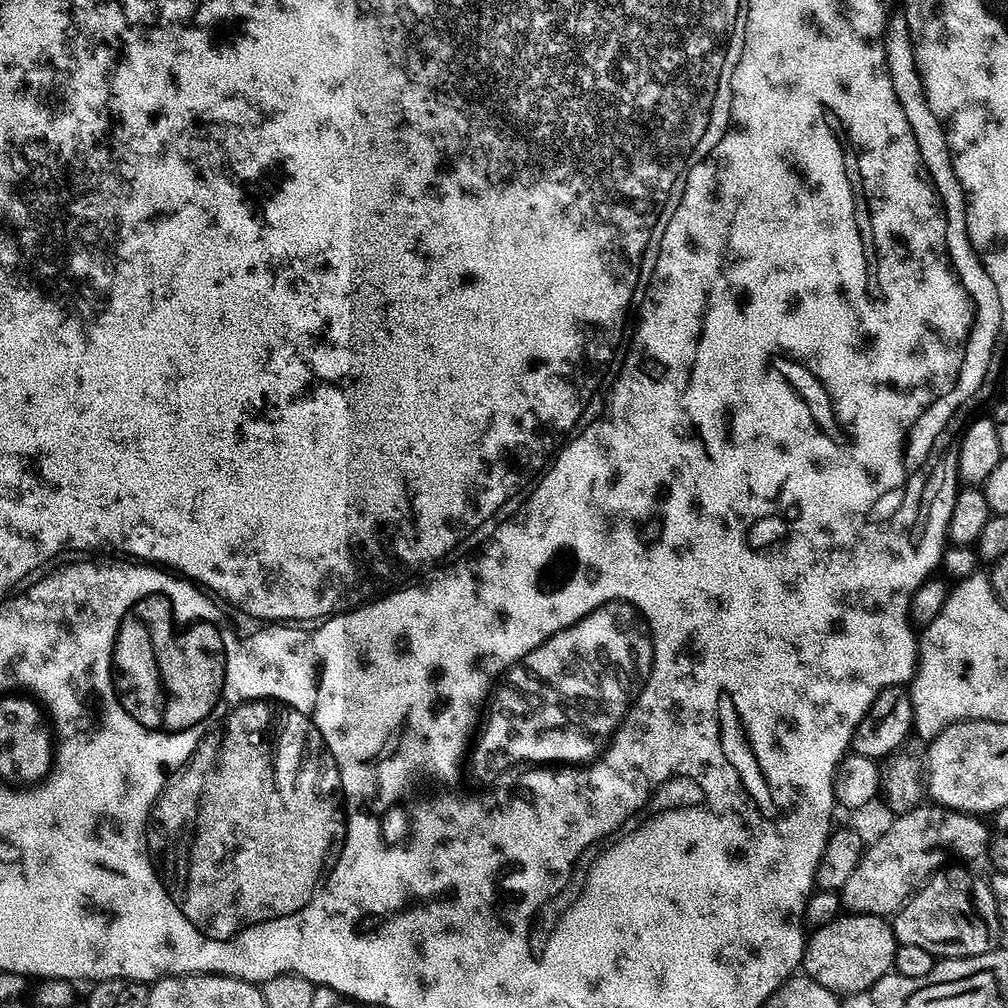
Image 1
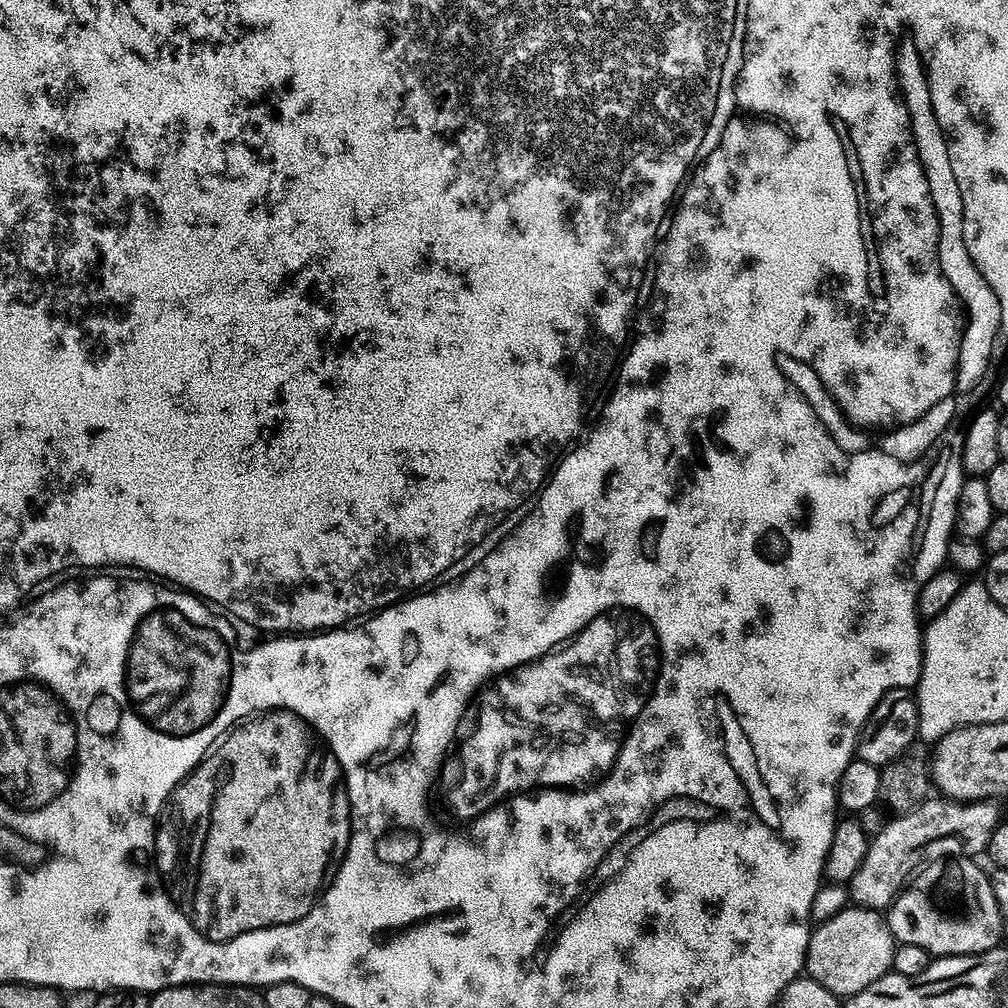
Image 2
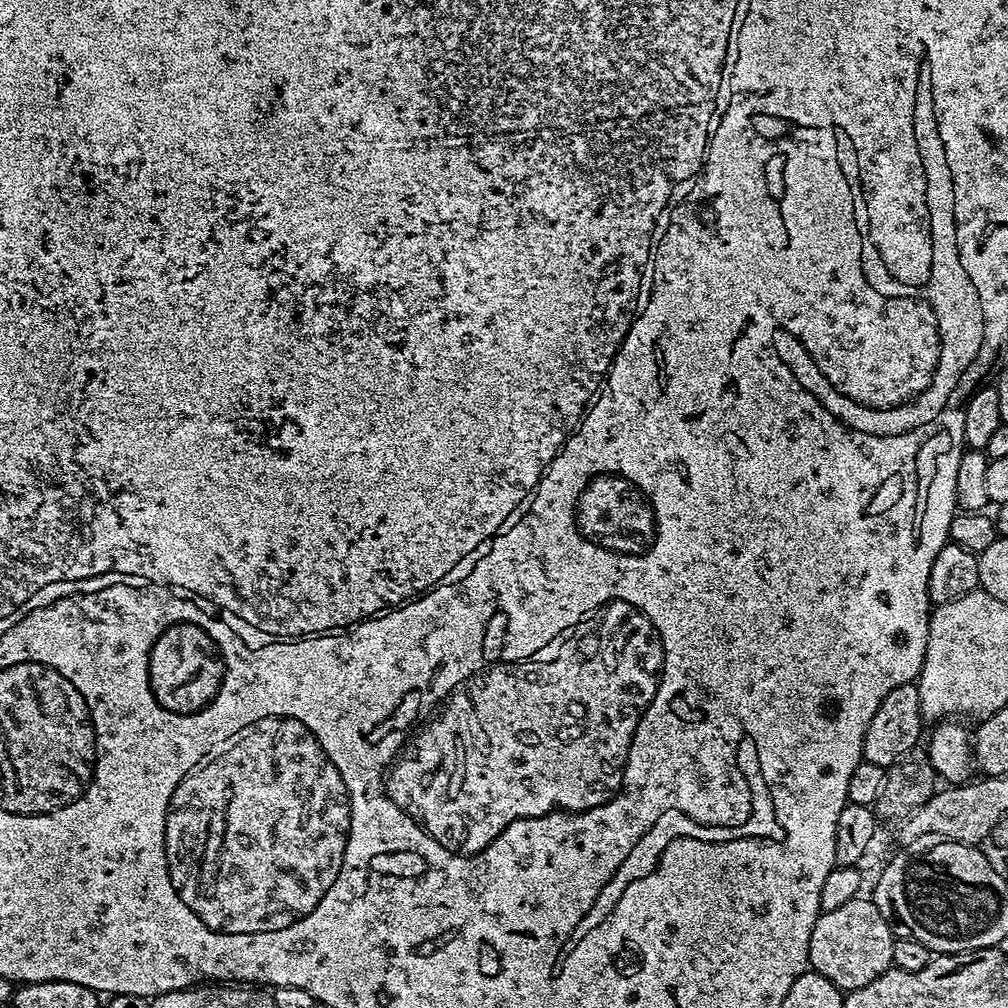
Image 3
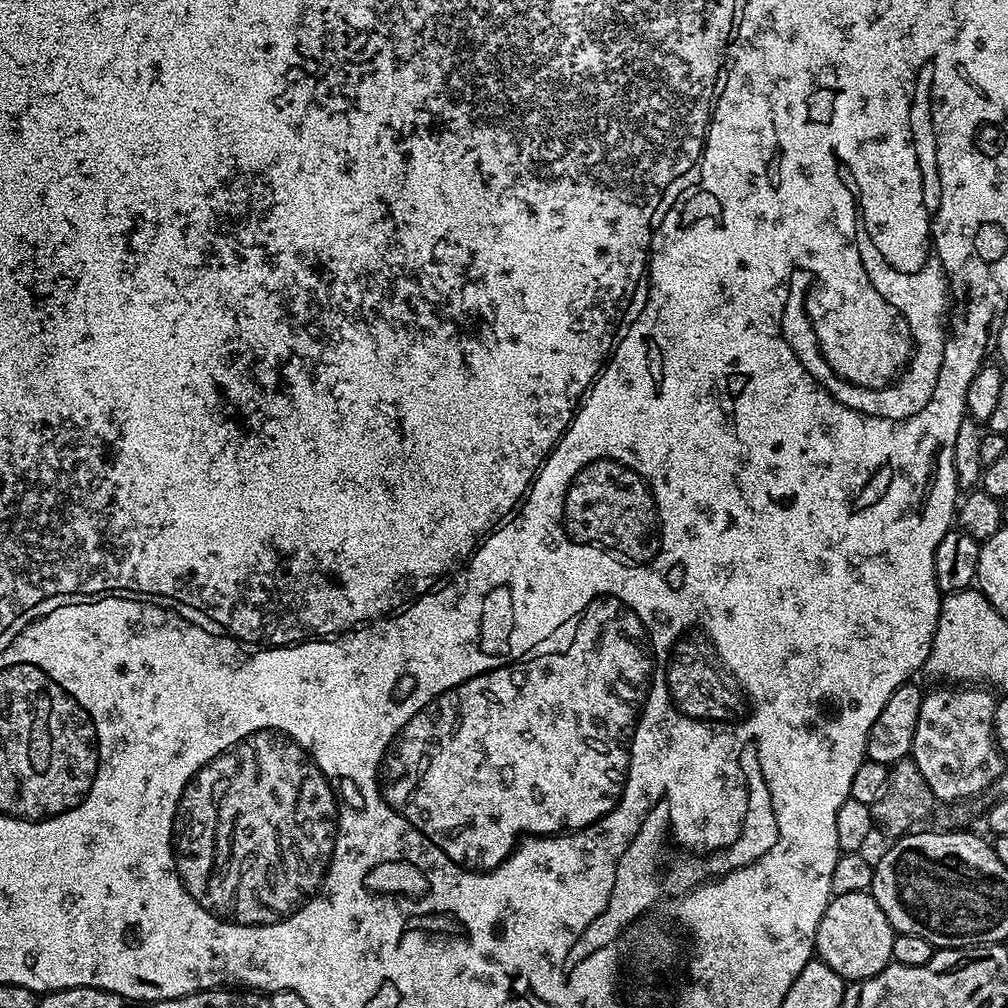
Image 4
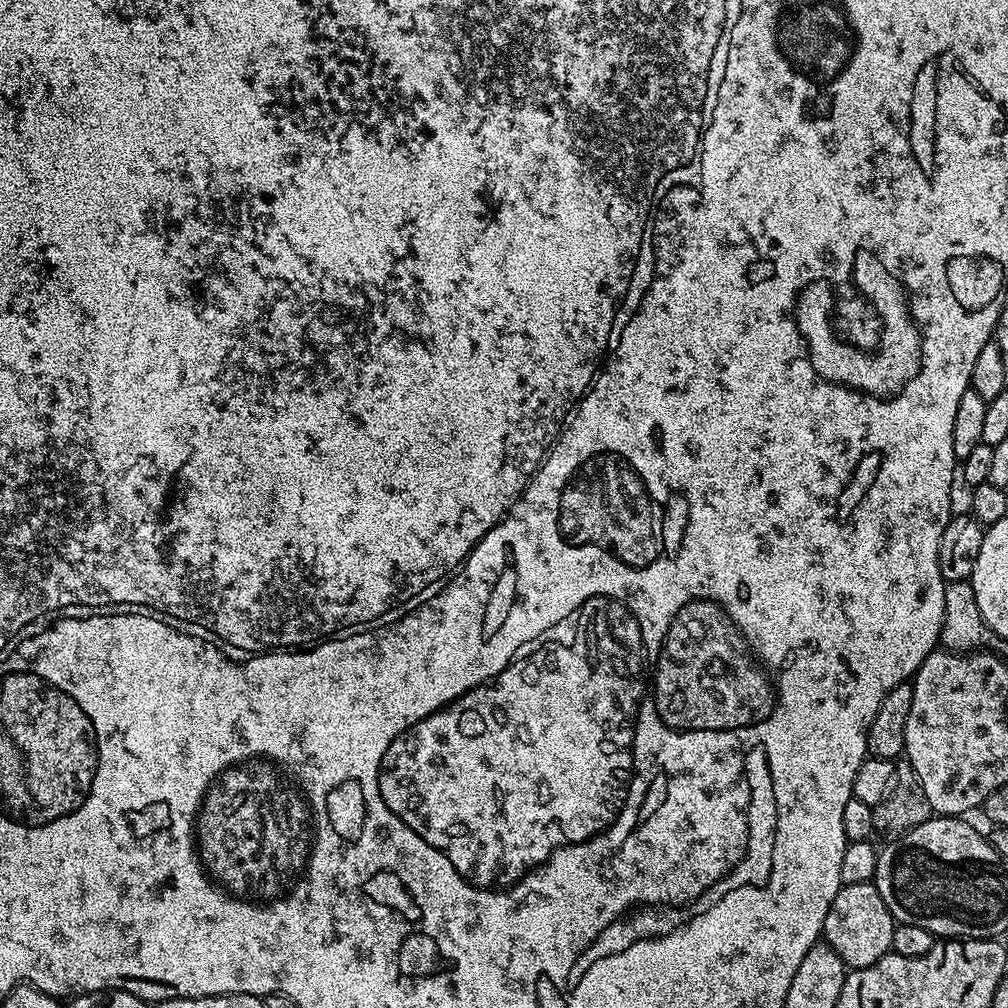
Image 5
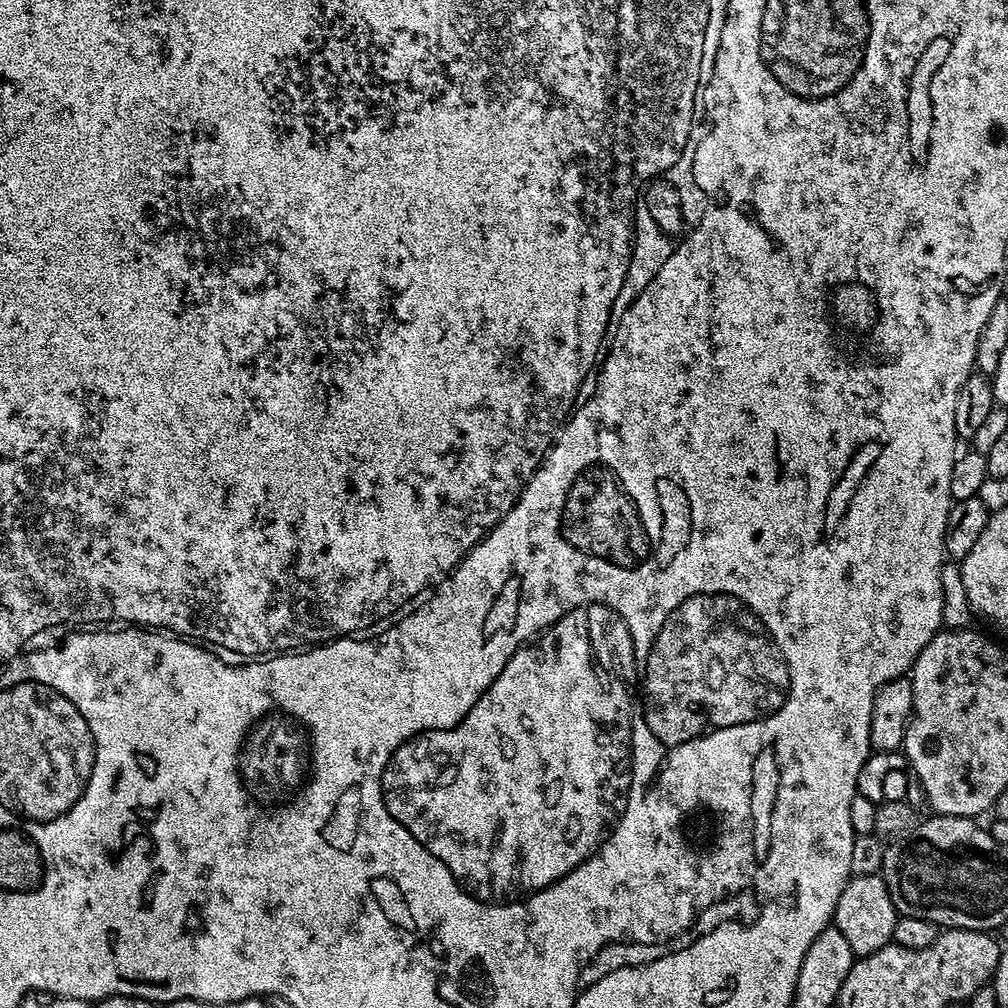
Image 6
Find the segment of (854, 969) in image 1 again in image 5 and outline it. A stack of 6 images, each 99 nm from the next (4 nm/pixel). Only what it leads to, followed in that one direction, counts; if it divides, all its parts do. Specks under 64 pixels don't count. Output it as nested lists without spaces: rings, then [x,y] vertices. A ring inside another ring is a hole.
[[[875,883],[845,884],[838,890],[834,902],[830,902],[822,940],[835,950],[849,969],[865,968],[892,951],[896,925],[897,921],[892,919],[886,902],[882,902],[882,894],[878,894]]]

